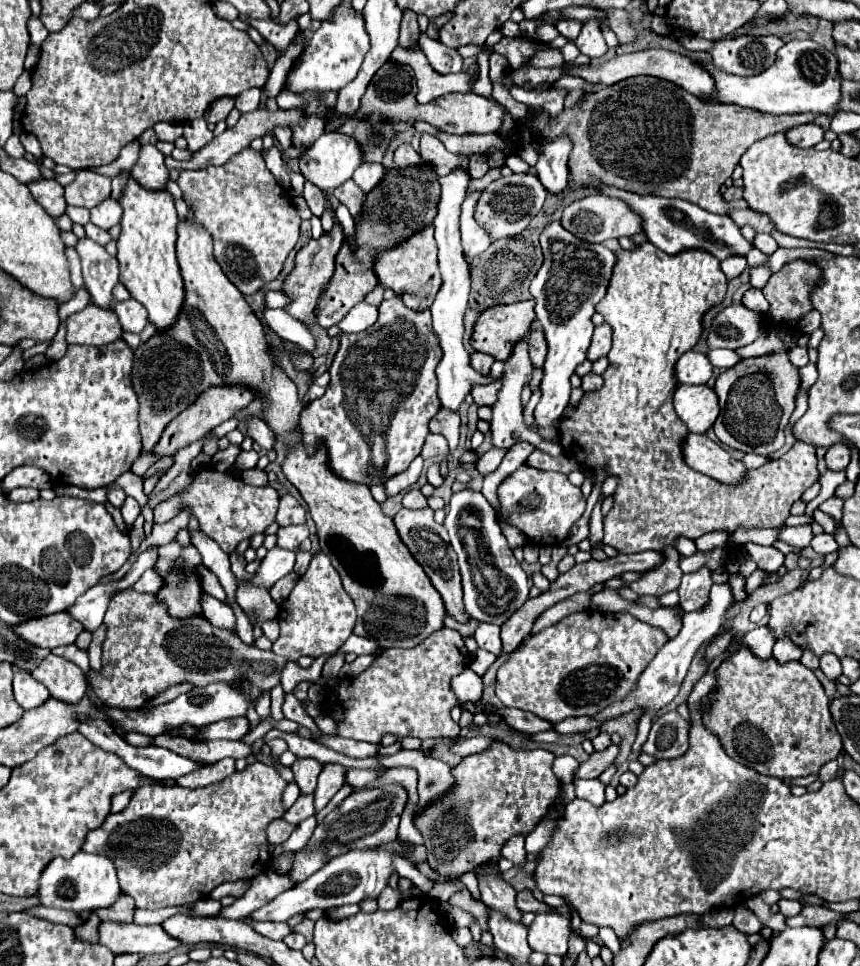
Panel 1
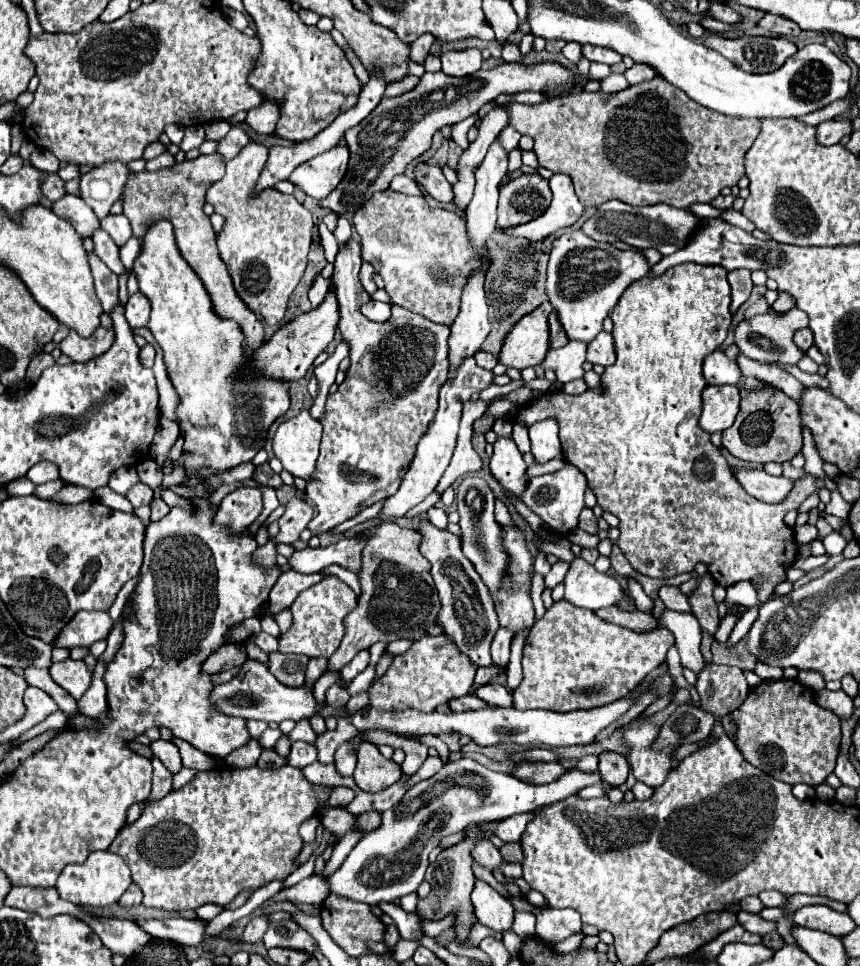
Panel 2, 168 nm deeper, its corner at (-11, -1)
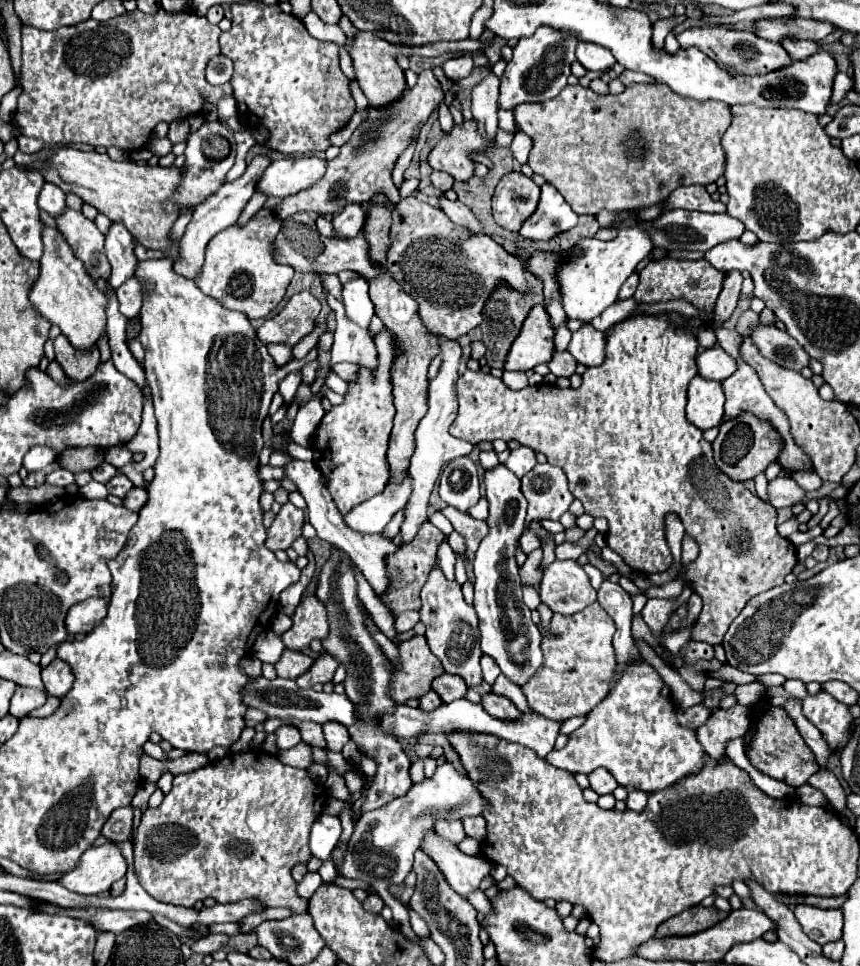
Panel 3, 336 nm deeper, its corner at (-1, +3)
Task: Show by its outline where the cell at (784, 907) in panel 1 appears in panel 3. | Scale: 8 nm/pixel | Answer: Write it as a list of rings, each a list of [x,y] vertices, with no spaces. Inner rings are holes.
[[[798,904],[794,908],[796,920],[802,924],[802,930],[818,944],[834,942],[842,936],[842,912],[840,910],[822,910],[808,904]]]

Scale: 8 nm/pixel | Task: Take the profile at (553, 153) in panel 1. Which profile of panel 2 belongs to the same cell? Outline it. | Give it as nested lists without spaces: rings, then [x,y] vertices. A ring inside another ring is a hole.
[[[554,174],[550,180],[550,188],[552,188],[554,196],[552,196],[548,210],[532,222],[506,230],[506,234],[522,236],[530,242],[542,242],[544,238],[552,236],[554,232],[578,222],[578,218],[584,214],[584,206],[580,204],[578,196],[574,194],[572,180],[564,174]]]

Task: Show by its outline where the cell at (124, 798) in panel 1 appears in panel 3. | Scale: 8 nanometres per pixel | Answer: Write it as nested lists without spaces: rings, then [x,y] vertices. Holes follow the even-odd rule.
[[[132,806],[116,810],[108,818],[108,822],[104,824],[102,830],[104,830],[102,836],[106,836],[108,840],[114,840],[114,842],[128,840],[130,834],[132,834]]]

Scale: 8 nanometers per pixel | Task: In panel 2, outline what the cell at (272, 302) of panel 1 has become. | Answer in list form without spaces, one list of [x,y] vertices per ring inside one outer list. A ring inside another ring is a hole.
[[[314,282],[314,284],[312,284],[312,288],[310,288],[310,292],[308,292],[310,302],[312,302],[312,308],[316,308],[316,306],[322,304],[322,300],[324,300],[324,296],[326,296],[326,292],[328,292],[328,284],[330,284],[330,282]]]

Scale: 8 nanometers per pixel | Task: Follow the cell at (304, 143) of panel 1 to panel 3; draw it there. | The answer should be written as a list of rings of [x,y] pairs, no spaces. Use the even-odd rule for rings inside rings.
[[[234,2],[232,30],[220,34],[220,50],[234,64],[234,76],[230,80],[234,98],[238,102],[238,118],[248,126],[266,126],[270,130],[270,146],[284,154],[310,154],[326,150],[330,146],[328,136],[342,128],[354,114],[354,100],[348,90],[348,78],[338,64],[338,44],[322,42],[308,34],[302,20],[280,10],[280,2]]]

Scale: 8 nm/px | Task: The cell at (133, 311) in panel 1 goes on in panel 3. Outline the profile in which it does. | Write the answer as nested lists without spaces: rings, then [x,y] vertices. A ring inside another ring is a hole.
[[[132,276],[130,280],[126,280],[118,290],[118,300],[120,300],[120,312],[126,318],[136,318],[142,306],[142,288],[136,276]]]

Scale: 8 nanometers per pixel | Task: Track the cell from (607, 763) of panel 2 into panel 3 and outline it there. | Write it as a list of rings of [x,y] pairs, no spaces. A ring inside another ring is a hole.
[[[596,768],[590,776],[590,786],[598,792],[598,794],[612,794],[618,786],[618,782],[614,780],[614,776],[610,776],[610,772],[606,772],[606,768]]]

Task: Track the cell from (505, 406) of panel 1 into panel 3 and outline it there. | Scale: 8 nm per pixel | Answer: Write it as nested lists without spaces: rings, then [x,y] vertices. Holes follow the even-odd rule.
[[[504,464],[484,472],[486,498],[490,502],[490,516],[486,520],[490,532],[480,542],[474,562],[474,608],[480,618],[480,644],[482,652],[492,656],[502,672],[518,686],[536,672],[542,664],[540,630],[530,618],[530,608],[522,600],[522,580],[516,562],[518,540],[526,530],[526,498],[520,492],[520,478],[514,476]]]

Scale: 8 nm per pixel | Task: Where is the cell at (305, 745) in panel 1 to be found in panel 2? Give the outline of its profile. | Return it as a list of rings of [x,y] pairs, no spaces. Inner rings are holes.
[[[294,742],[292,752],[288,756],[288,764],[296,766],[296,768],[304,768],[312,762],[316,762],[316,748],[306,742]]]

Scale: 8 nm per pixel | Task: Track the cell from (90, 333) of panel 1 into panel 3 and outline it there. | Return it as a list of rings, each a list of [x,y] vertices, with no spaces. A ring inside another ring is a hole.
[[[62,334],[54,340],[54,350],[56,350],[56,360],[62,364],[66,376],[70,376],[74,380],[86,380],[100,364],[98,350],[80,352]]]

